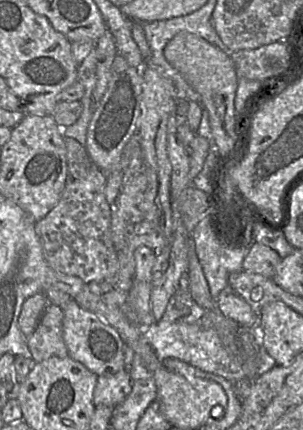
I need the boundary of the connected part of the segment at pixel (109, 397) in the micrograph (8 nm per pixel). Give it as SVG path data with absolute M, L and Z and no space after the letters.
M127 368L115 374L100 375L93 393L94 406L114 408L125 400L131 389L132 379Z

